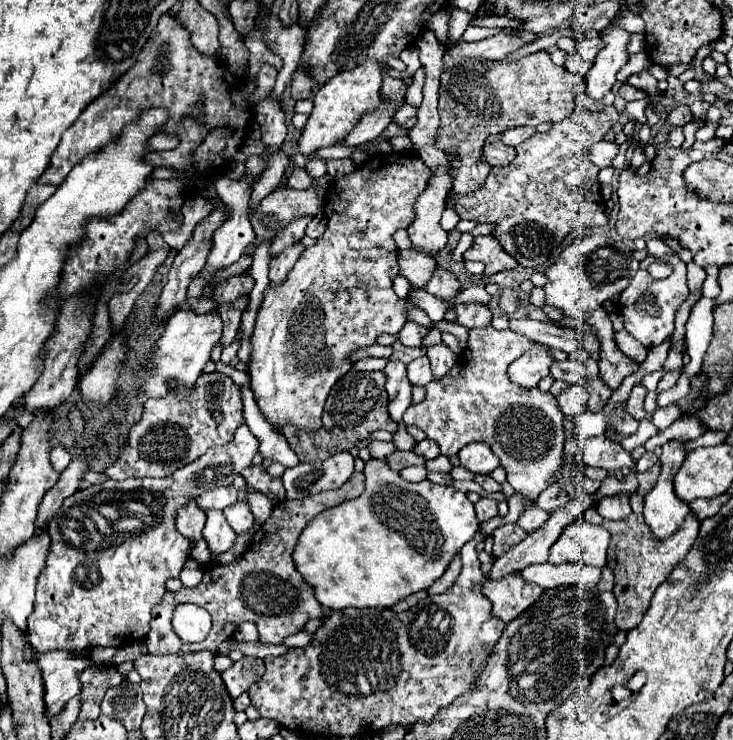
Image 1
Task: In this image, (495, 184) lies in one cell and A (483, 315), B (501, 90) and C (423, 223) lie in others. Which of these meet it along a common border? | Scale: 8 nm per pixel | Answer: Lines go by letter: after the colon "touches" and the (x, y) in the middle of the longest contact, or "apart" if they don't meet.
A: apart
B: touches (475, 190)
C: touches (444, 198)

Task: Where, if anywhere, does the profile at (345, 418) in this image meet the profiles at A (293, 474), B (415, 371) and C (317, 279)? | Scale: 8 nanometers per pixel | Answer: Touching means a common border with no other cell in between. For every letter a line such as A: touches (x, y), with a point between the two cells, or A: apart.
A: touches (325, 458)
B: apart
C: touches (322, 409)

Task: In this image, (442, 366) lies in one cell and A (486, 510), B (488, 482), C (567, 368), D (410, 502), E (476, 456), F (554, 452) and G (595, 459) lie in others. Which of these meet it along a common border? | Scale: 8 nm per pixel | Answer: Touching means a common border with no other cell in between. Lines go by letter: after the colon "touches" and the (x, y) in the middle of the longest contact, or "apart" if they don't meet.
A: apart
B: apart
C: apart
D: apart
E: apart
F: touches (448, 370)
G: apart

